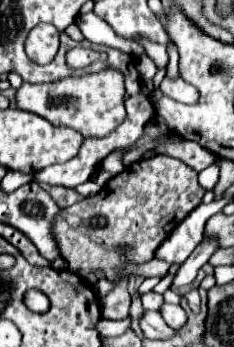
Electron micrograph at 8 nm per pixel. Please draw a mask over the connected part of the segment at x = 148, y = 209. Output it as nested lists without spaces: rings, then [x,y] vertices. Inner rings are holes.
[[[156,155],[132,163],[120,175],[112,177],[102,191],[94,197],[86,197],[72,207],[64,209],[54,223],[54,237],[60,245],[62,257],[68,261],[68,269],[86,275],[102,269],[108,279],[118,281],[118,287],[101,299],[102,317],[122,319],[130,313],[130,295],[126,291],[126,279],[116,277],[116,267],[122,263],[146,263],[154,257],[158,245],[184,217],[202,203],[206,189],[198,183],[198,171],[180,159],[168,155]],[[116,245],[128,245],[130,255],[116,255]]]

